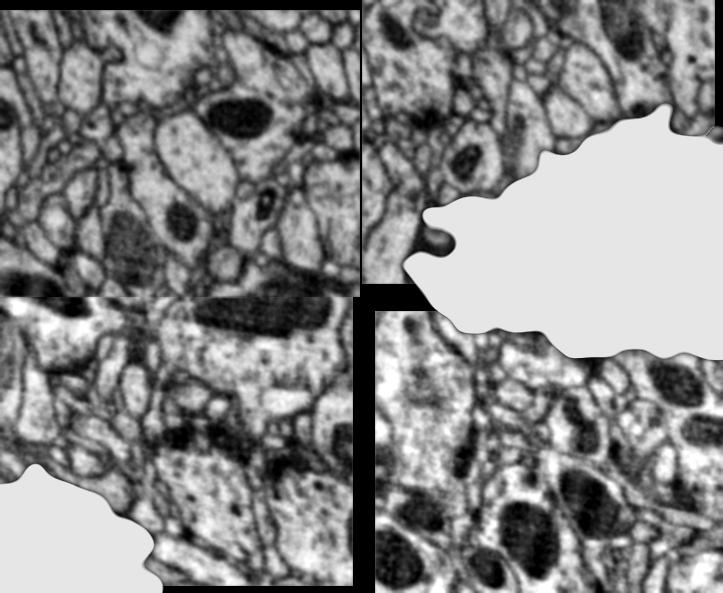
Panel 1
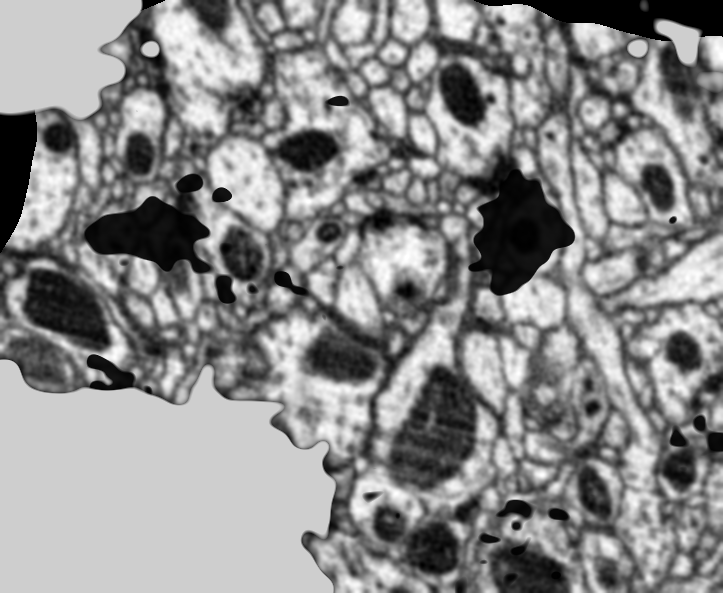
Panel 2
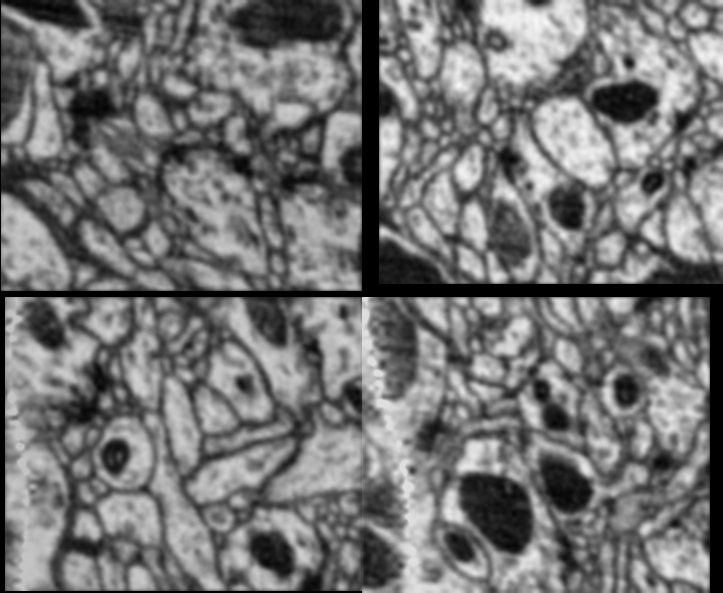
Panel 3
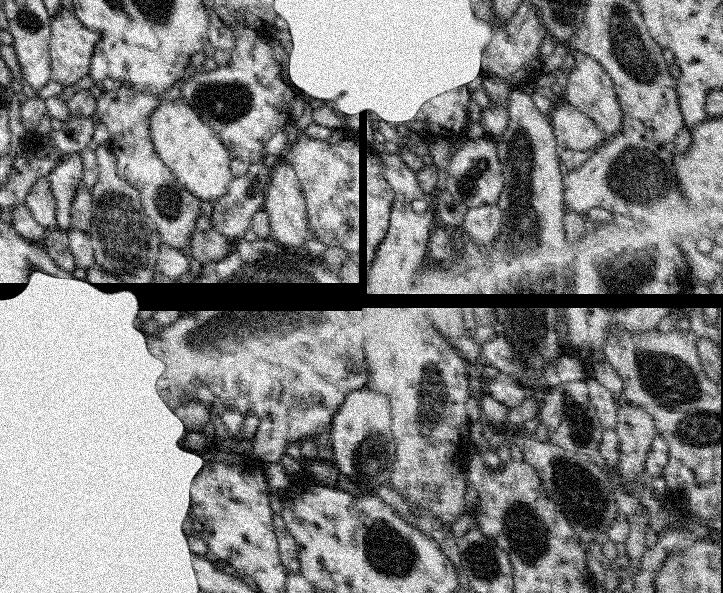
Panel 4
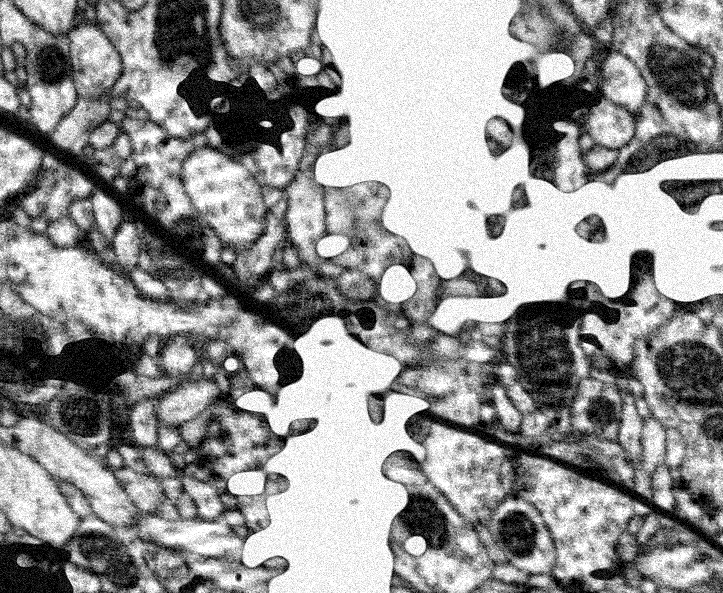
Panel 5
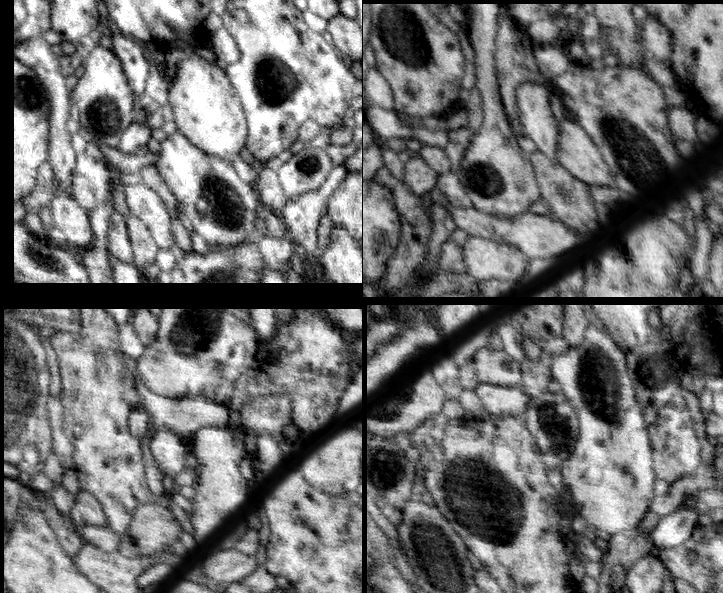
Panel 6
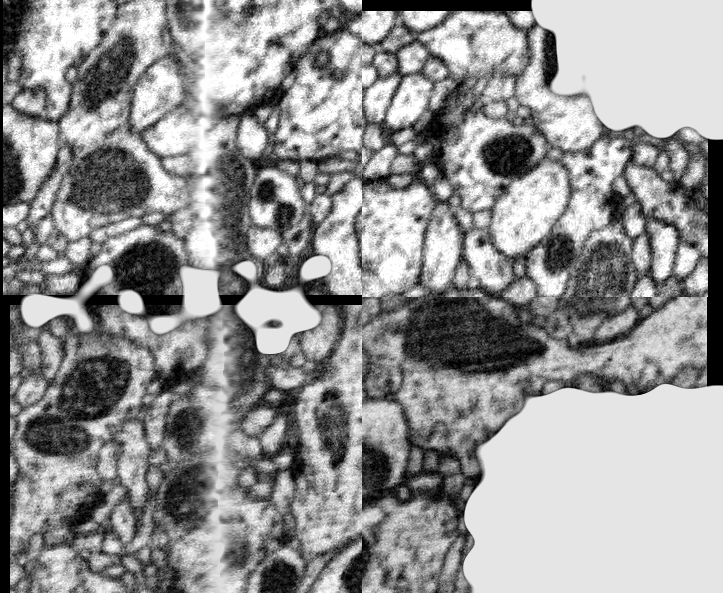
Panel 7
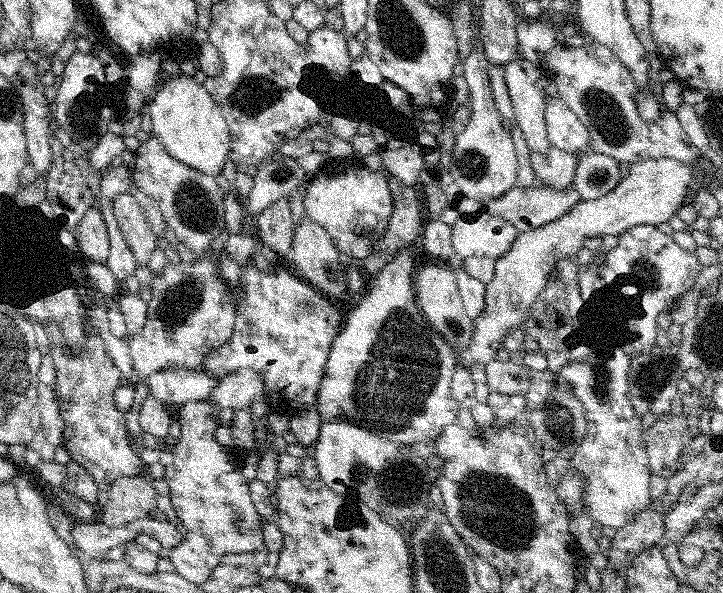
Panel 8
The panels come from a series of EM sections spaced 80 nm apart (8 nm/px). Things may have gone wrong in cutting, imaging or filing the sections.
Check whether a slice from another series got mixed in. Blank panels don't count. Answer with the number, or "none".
none

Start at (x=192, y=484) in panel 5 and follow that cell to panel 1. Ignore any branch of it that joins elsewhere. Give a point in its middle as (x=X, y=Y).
(x=145, y=517)

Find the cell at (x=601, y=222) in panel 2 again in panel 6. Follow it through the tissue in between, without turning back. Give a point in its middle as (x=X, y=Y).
(x=542, y=126)

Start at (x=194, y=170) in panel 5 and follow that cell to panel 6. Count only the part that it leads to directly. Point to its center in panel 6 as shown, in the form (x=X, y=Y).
(x=205, y=106)

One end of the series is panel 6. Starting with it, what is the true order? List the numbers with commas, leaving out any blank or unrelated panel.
6, 8, 2, 3, 1, 4, 7, 5

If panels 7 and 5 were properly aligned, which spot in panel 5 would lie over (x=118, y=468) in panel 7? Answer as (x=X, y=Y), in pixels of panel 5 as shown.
(x=665, y=455)

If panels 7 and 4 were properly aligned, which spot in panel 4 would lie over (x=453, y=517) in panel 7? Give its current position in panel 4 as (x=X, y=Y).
(x=289, y=504)

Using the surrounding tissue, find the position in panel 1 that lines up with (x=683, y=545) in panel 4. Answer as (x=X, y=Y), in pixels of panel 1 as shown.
(x=690, y=550)

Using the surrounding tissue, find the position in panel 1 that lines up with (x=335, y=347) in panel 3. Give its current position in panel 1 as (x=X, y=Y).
(x=685, y=50)

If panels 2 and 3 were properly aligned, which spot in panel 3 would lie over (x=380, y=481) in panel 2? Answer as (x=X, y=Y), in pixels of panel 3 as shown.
(x=348, y=132)

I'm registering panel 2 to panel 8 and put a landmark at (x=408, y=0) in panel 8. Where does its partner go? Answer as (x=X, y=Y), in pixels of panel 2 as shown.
(x=471, y=63)

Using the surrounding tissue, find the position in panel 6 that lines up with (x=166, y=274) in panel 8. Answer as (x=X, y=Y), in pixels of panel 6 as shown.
(x=190, y=272)

